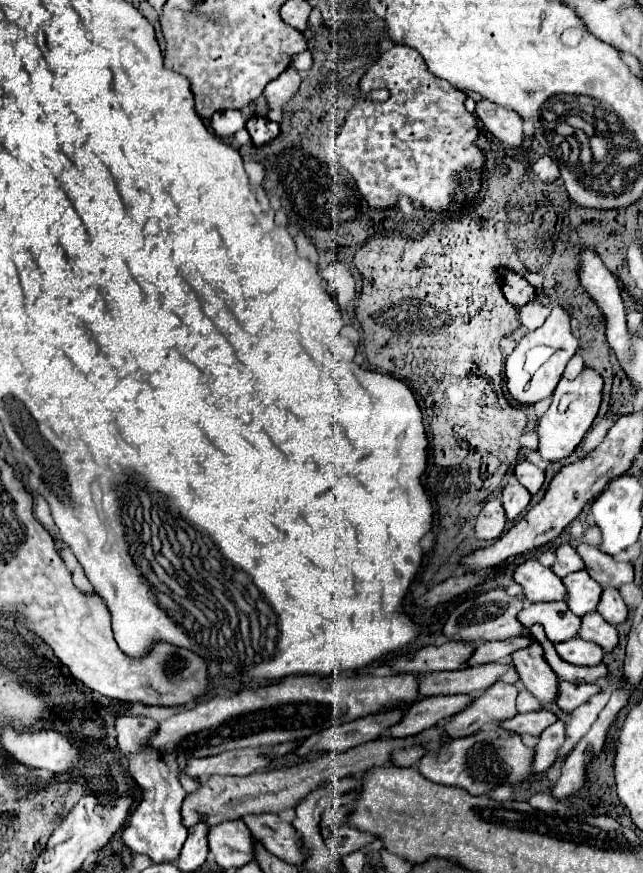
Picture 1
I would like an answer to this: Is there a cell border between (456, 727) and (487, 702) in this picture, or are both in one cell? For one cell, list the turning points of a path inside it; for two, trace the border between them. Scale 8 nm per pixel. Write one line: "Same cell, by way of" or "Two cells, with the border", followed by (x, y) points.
Same cell, by way of (473, 715)

